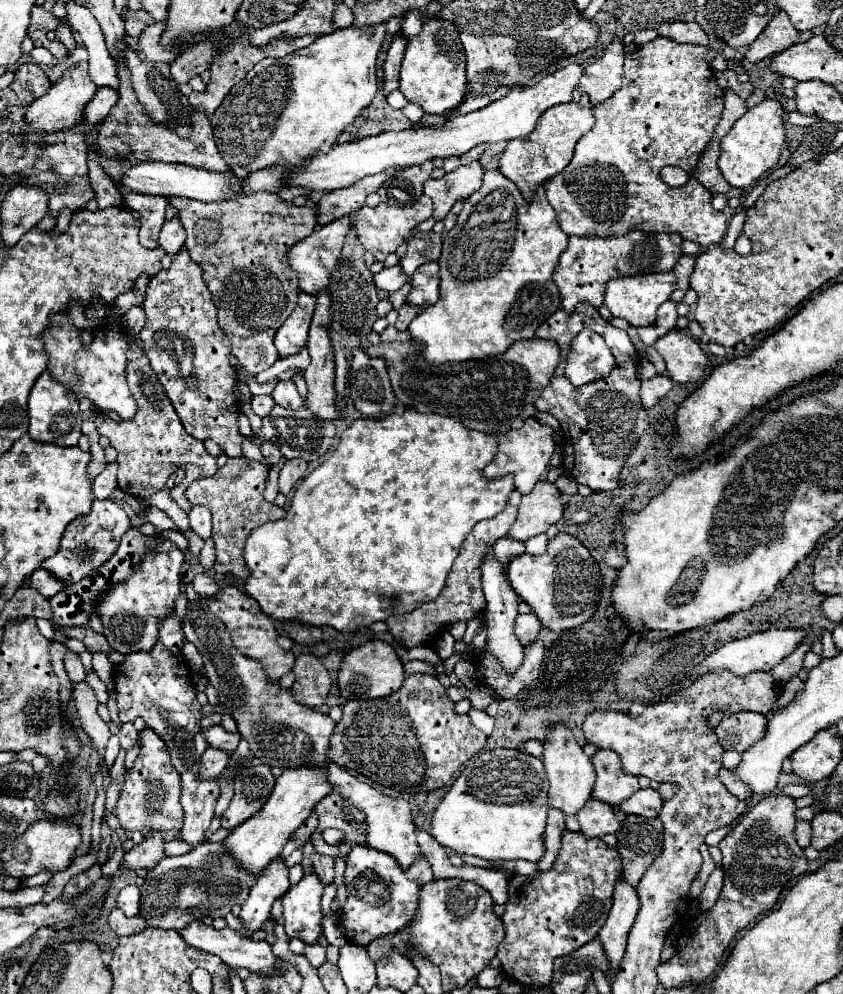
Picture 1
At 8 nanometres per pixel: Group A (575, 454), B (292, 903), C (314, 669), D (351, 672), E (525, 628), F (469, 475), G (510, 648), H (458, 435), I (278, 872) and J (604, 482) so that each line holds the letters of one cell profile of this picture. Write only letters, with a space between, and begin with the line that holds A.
A J
B
C
D
E
F H
G
I

